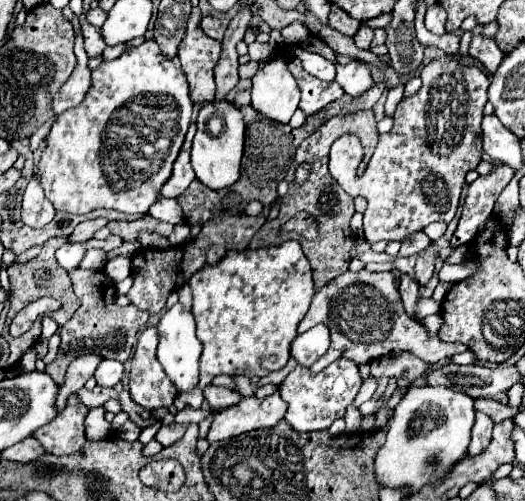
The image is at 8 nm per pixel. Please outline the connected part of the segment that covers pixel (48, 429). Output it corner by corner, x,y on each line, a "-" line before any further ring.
76,396
68,398
66,408
54,418
54,422
42,426
32,436
46,448
46,452
56,456
68,456
78,452
86,438
84,438
84,418
88,408
82,406

